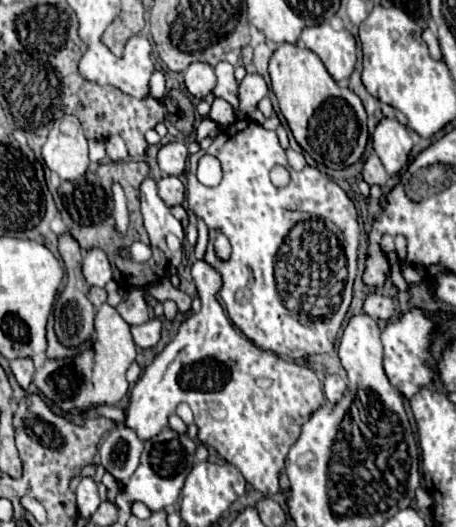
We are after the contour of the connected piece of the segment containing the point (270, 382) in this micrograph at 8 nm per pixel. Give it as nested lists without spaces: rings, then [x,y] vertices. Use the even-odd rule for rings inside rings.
[[[204,260],[191,267],[202,310],[190,314],[176,338],[154,358],[134,384],[126,414],[126,426],[146,442],[164,430],[176,404],[188,402],[198,426],[197,439],[234,464],[248,484],[264,496],[274,496],[290,446],[302,426],[324,406],[324,390],[316,372],[294,360],[266,352],[240,336],[218,302],[218,272]]]

